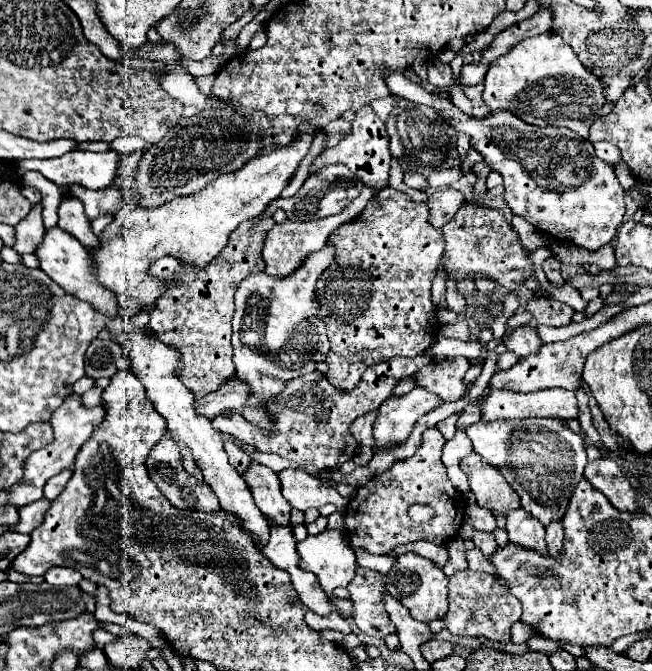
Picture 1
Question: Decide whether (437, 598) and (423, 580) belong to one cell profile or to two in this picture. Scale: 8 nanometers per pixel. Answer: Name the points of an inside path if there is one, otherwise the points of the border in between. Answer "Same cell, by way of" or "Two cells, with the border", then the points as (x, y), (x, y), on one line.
Same cell, by way of (434, 588)

